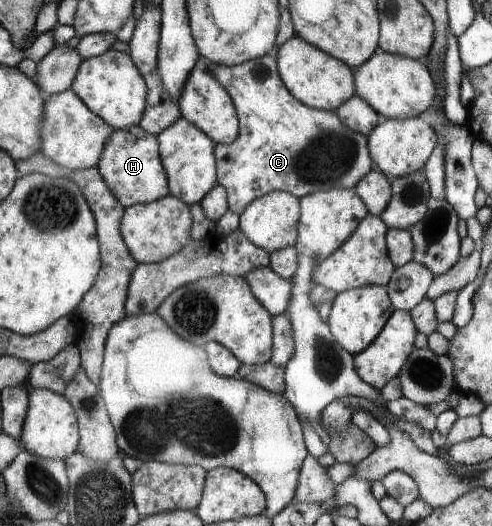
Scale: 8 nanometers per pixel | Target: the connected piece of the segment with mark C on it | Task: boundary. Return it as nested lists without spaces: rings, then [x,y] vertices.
[[[273,52],[237,66],[210,63],[209,71],[223,84],[235,105],[239,119],[238,137],[227,145],[215,146],[217,183],[225,188],[229,211],[239,216],[255,198],[274,190],[290,192],[301,198],[309,193],[332,188],[354,188],[374,167],[367,138],[347,128],[336,112],[312,109],[300,103],[280,80],[277,58]]]

